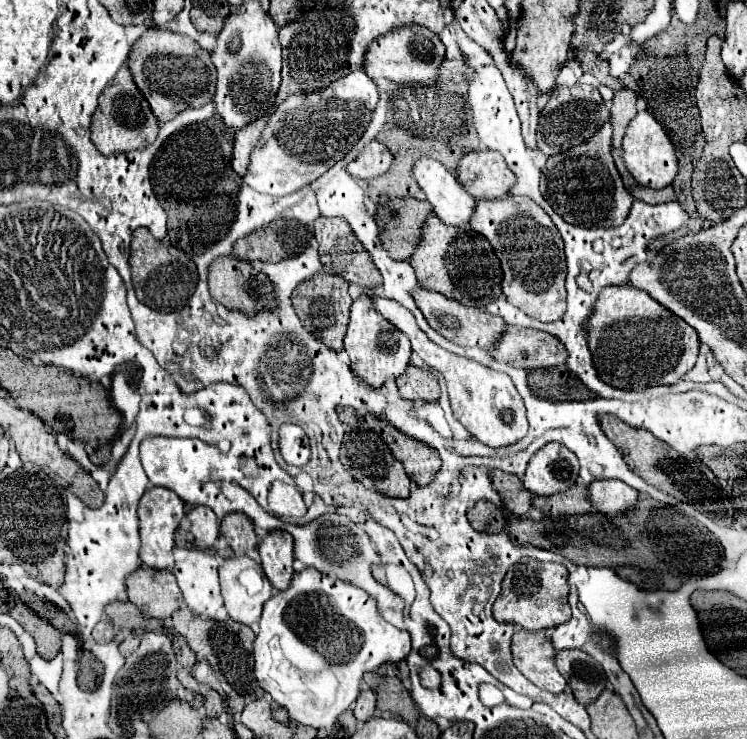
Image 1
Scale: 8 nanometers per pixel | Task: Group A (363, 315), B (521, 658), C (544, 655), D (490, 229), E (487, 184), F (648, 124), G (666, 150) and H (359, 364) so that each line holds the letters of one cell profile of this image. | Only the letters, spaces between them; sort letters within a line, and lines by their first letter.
A H
B C
D
E
F G

